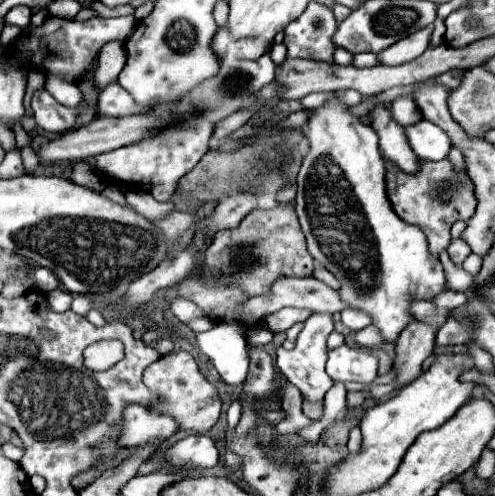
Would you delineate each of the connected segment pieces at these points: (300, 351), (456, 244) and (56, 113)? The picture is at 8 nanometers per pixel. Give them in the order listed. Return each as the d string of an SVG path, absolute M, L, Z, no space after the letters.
M310 316L304 322L304 330L298 334L296 338L296 348L294 350L282 350L282 346L276 348L276 364L280 368L280 372L302 392L302 396L310 402L324 402L324 394L332 388L334 380L326 374L324 364L326 364L326 336L334 330L332 324L332 316Z
M456 238L456 240L452 240L452 244L448 246L448 254L450 254L452 262L460 266L460 264L466 260L466 256L470 256L470 246L468 246L462 238Z
M38 90L32 98L34 118L36 124L44 130L50 130L54 134L62 134L66 130L72 130L76 126L76 120L80 116L78 108L62 106L52 98L48 90Z

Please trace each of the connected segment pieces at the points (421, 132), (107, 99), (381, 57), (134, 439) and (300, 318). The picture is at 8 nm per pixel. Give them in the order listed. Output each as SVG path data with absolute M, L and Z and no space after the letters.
M422 118L418 124L406 126L404 132L406 132L410 148L416 152L418 158L442 160L448 156L452 142L448 140L446 132L440 126L432 124L430 120Z
M118 82L108 84L100 92L98 108L100 108L102 116L126 116L132 112L146 112L132 100L132 96L128 96L128 92L124 88L120 88Z
M424 28L420 32L414 32L412 36L402 38L400 42L392 44L390 48L378 52L378 62L382 66L398 66L398 64L418 58L428 48L430 34L432 34L432 28Z
M128 404L122 412L122 428L116 434L116 444L130 448L154 438L170 438L178 432L176 422L168 416L156 416L140 404Z
M284 308L284 310L276 312L274 316L264 318L264 322L272 332L282 332L282 330L288 330L290 326L294 326L296 322L304 322L308 316L310 316L308 312L300 312L296 308Z

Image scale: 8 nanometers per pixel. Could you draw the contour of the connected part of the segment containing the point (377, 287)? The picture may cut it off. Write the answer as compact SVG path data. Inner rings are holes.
M334 100L312 110L310 120L302 130L308 142L308 152L298 172L296 212L308 242L308 252L340 280L338 294L346 308L366 312L372 318L372 324L380 330L384 344L394 346L400 332L414 320L410 314L412 300L432 300L448 290L444 286L444 268L440 260L430 254L424 232L414 224L400 220L392 210L390 200L386 198L384 158L378 150L378 136L370 126L364 126L344 104Z

